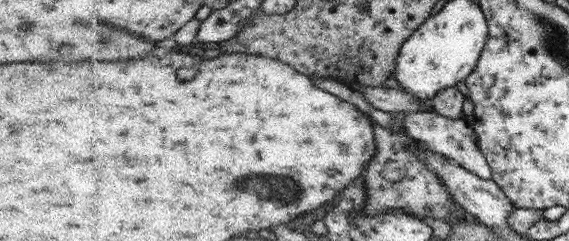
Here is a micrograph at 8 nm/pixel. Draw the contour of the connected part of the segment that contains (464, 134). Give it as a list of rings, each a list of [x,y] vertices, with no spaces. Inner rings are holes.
[[[435,111],[408,112],[404,115],[402,126],[406,128],[411,137],[424,143],[424,147],[428,150],[444,154],[451,160],[462,163],[468,171],[475,173],[482,179],[490,177],[490,166],[487,164],[484,154],[476,145],[476,132],[466,119],[448,119],[448,117],[444,117],[444,115]]]

